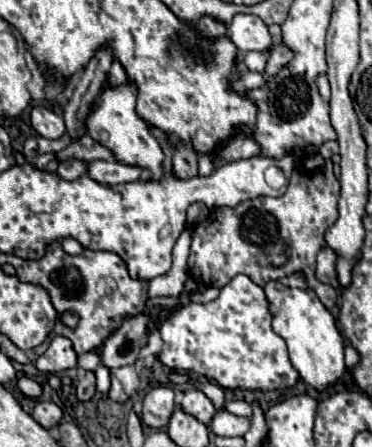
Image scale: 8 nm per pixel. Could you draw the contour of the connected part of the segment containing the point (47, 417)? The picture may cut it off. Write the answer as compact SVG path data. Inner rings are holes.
M38 401L34 411L32 411L32 417L44 427L44 429L52 429L60 423L62 419L62 411L58 405L50 403L50 401Z

